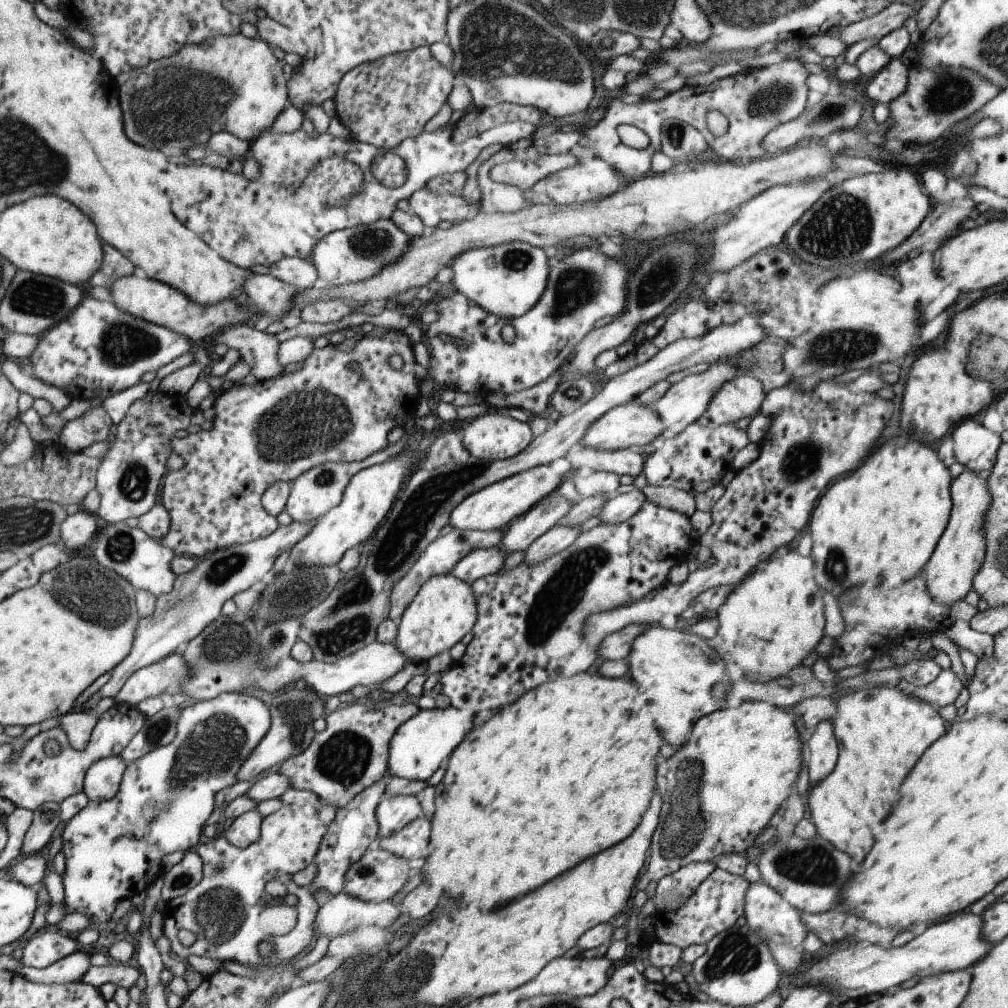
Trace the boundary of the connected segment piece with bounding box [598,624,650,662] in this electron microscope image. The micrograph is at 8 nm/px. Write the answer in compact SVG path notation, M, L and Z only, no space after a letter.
M630 624L618 632L608 634L598 648L600 662L605 660L627 661L630 652L632 652L632 642L648 628L650 628L650 624Z

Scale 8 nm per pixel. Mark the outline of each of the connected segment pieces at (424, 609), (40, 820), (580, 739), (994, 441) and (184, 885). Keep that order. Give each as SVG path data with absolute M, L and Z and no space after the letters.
M452 572L434 576L422 584L422 588L402 614L398 623L396 648L409 662L422 664L460 642L474 626L477 616L478 606L473 584L458 580L456 576L452 576Z
M45 802L39 806L24 835L21 857L46 852L60 821L61 808L58 803Z
M583 671L570 678L560 676L536 686L534 690L528 690L516 702L494 712L492 718L482 726L473 727L468 736L452 751L444 778L436 786L436 810L431 820L432 834L430 834L428 856L425 856L426 864L415 883L421 883L420 876L422 876L423 882L440 886L442 892L450 898L460 898L466 894L466 890L474 890L474 904L482 912L492 912L492 910L498 910L500 906L506 906L508 902L516 898L526 896L528 892L540 888L542 884L550 882L562 872L572 870L582 860L626 840L648 810L652 796L657 793L654 788L654 778L656 778L656 766L658 766L656 754L660 754L658 742L660 742L661 734L658 734L654 720L650 716L655 714L654 710L646 710L646 706L652 706L652 704L654 704L653 697L641 691L630 676L610 678L602 676L599 671L594 674Z
M966 419L951 434L956 462L968 472L980 474L992 470L996 464L1000 435L986 429L981 419Z
M196 850L185 852L181 862L163 875L161 898L166 903L186 894L203 876L203 862Z

